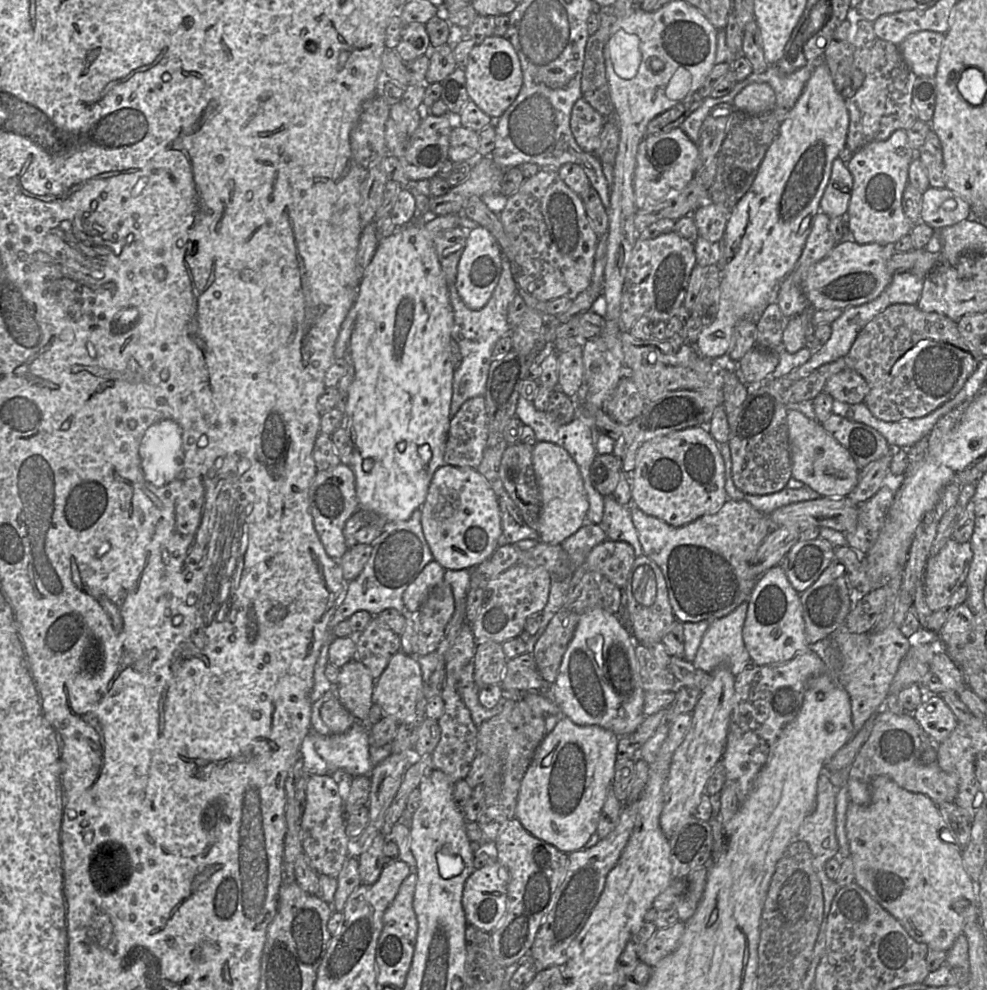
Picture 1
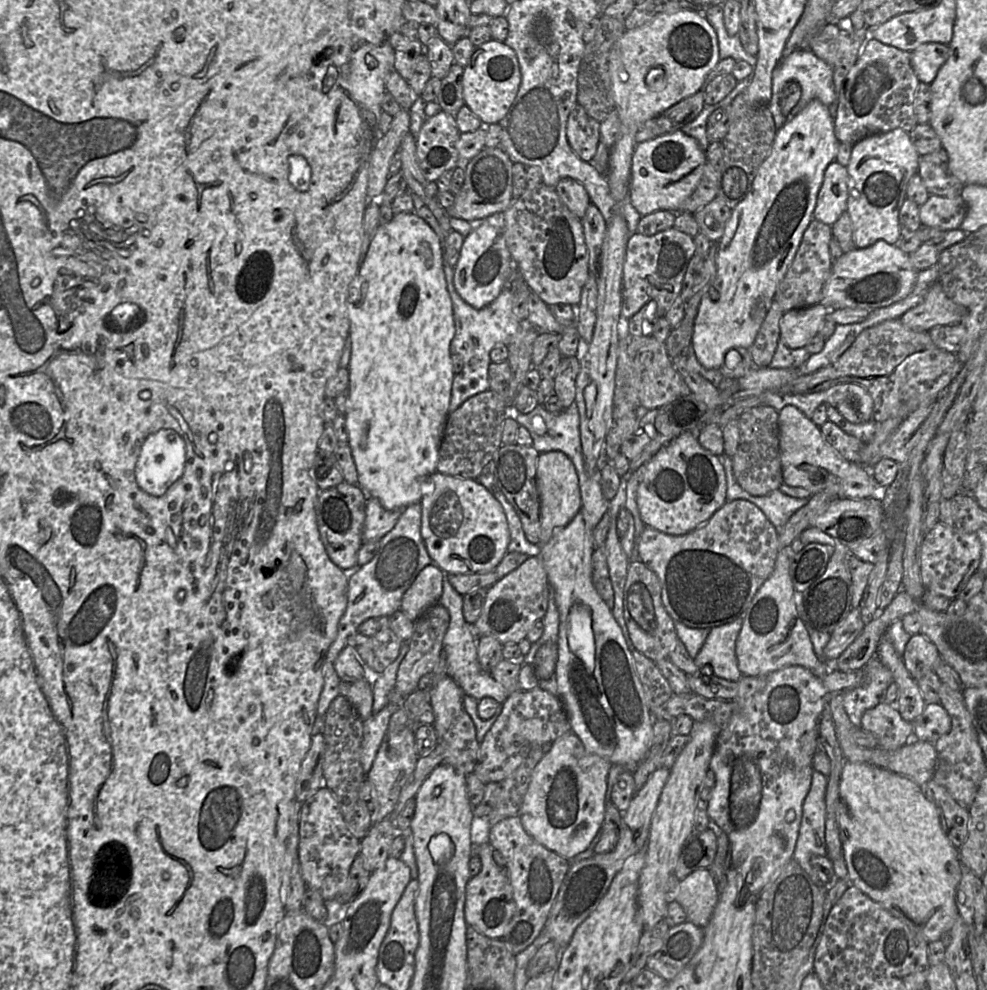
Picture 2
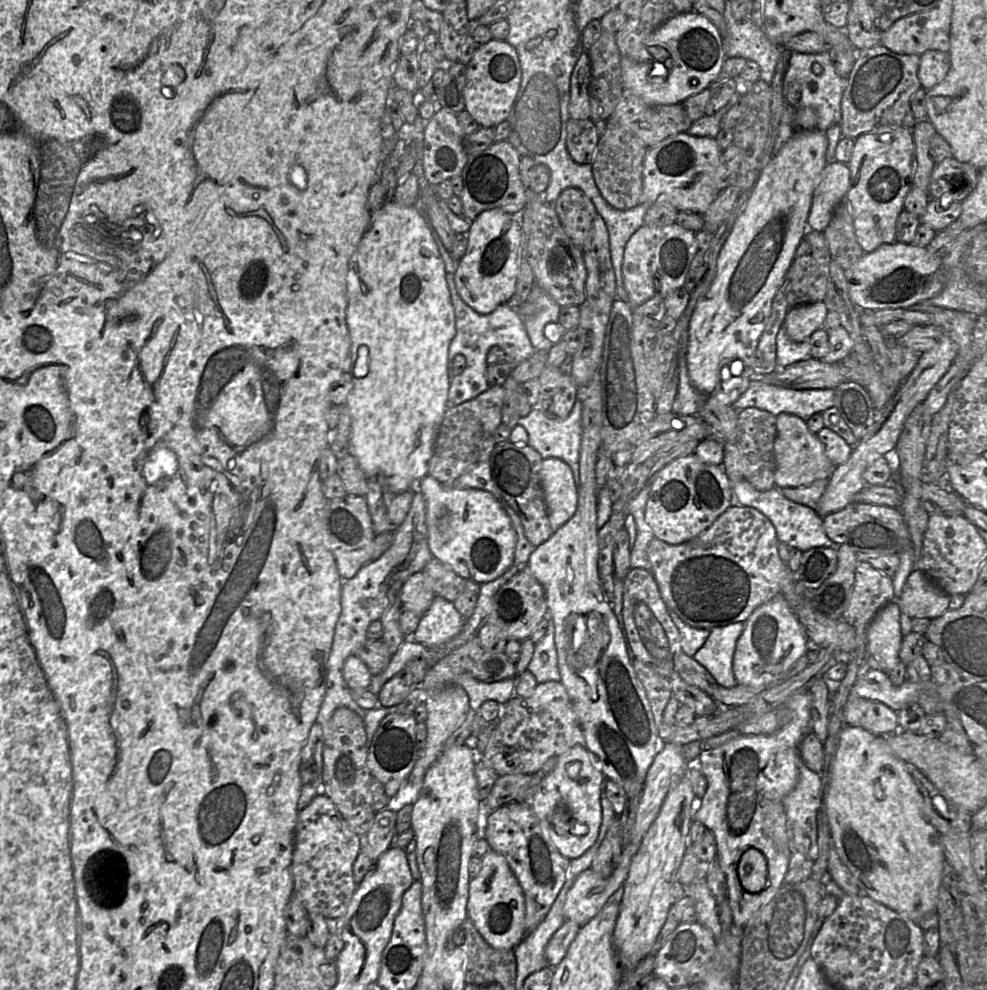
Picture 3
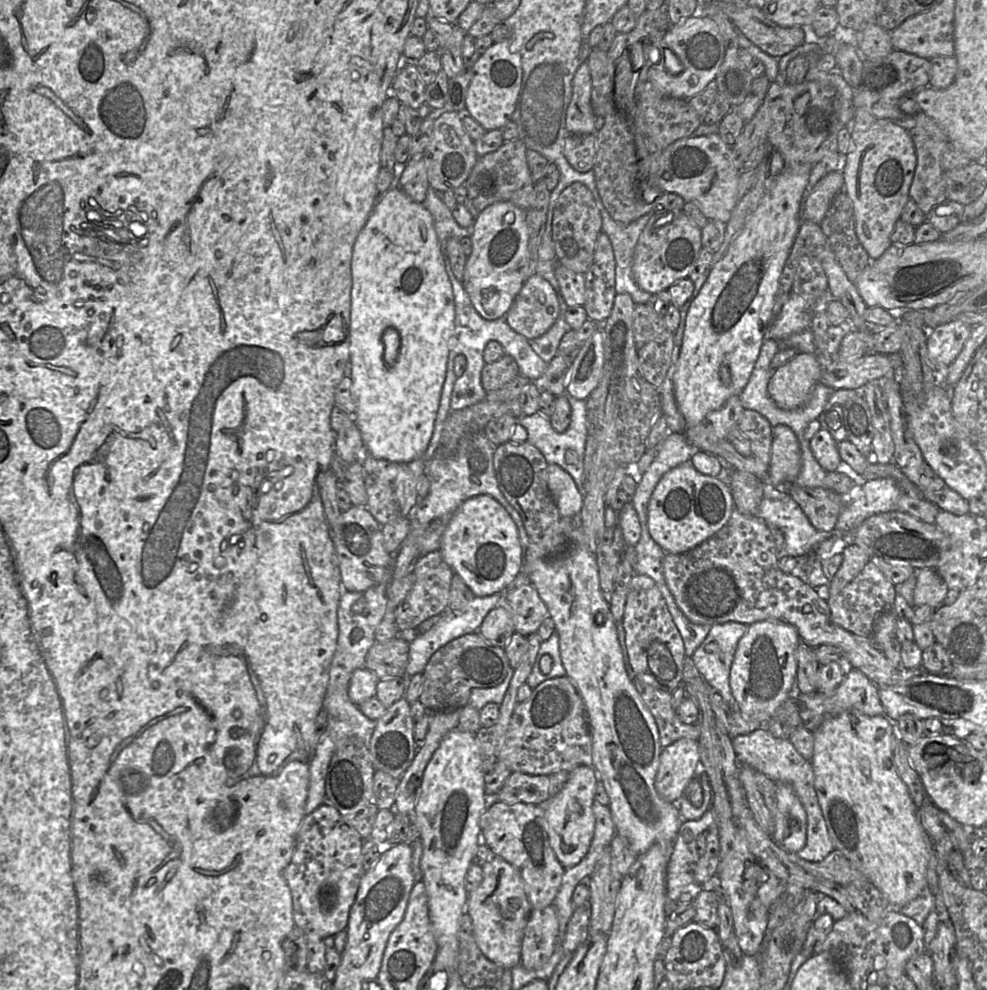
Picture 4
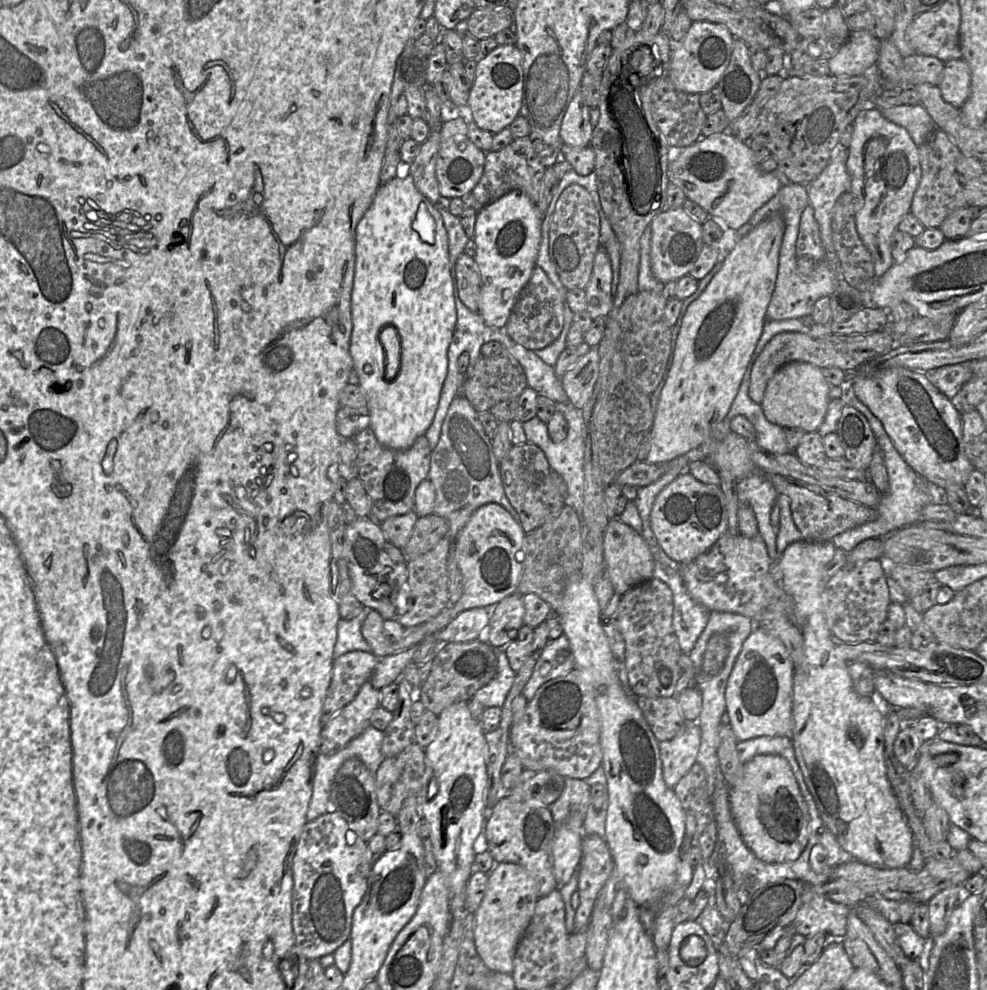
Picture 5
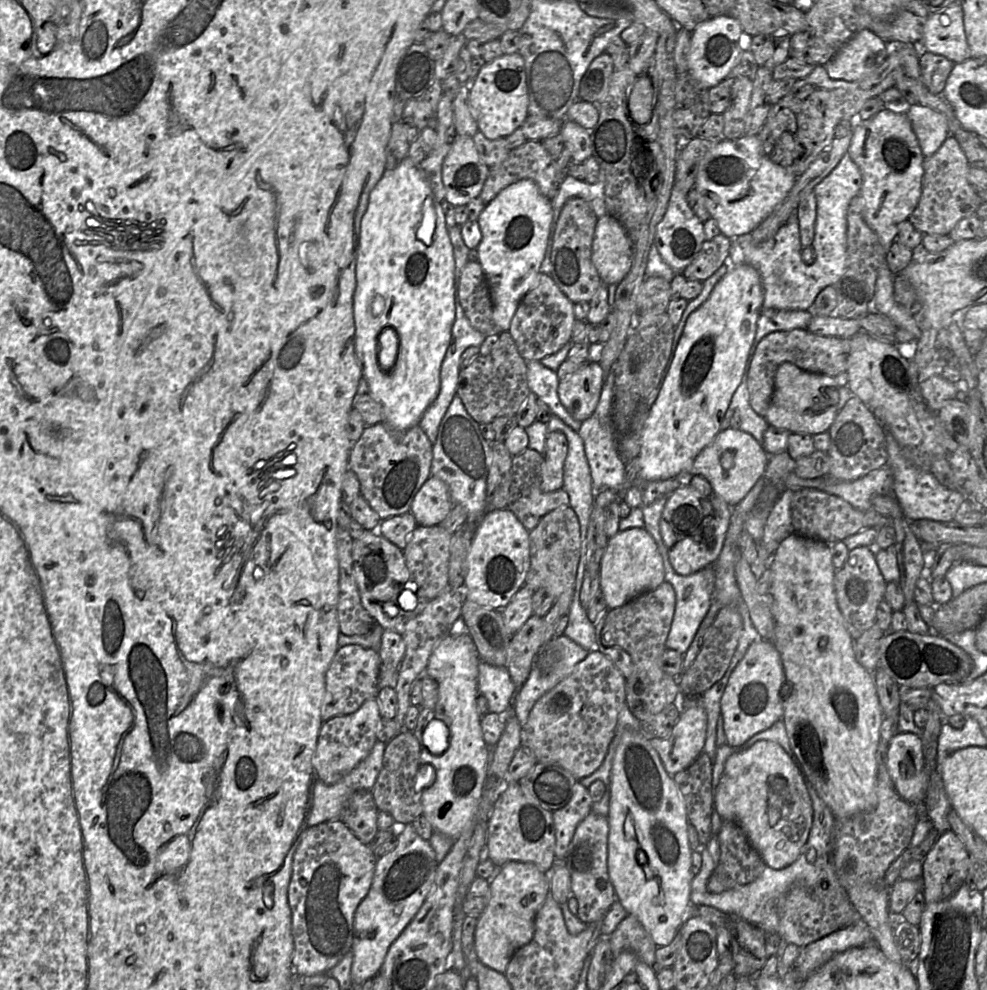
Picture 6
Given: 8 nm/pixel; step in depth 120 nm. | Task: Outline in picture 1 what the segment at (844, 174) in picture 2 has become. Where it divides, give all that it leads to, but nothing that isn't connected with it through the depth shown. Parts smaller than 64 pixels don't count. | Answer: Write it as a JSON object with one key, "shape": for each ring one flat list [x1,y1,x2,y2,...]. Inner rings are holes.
{"shape":[[838,157,834,159,828,184,820,200,820,212,831,217,846,217,853,177]]}

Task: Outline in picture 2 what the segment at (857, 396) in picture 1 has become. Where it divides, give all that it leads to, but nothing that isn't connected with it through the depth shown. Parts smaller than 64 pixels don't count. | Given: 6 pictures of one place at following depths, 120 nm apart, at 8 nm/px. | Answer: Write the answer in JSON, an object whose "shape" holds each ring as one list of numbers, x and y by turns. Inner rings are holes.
{"shape":[[840,383,825,391,826,404,831,405,851,423,872,419,873,399,868,390,857,383]]}

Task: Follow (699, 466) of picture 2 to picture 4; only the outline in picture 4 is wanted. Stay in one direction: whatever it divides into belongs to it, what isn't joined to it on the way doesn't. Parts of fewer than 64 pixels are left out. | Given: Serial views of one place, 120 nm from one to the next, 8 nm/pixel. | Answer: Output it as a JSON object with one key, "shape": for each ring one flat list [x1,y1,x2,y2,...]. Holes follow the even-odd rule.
{"shape":[[688,461,668,471,656,485,648,503,648,530,666,553,682,554,718,532,733,509,729,485,718,477,698,472]]}

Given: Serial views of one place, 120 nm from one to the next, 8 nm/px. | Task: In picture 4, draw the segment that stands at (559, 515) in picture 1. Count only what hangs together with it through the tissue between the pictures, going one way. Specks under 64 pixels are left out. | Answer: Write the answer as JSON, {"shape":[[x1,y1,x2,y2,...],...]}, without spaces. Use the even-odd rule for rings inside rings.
{"shape":[[548,464,547,482,561,517,576,519,584,497,571,475,557,464]]}

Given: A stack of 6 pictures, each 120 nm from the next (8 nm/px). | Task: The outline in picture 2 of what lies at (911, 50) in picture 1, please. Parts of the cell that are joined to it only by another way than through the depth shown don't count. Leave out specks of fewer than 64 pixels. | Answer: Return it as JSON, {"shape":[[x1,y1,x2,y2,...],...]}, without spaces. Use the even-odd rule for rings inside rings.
{"shape":[[928,42,910,52,912,68,920,82,931,84,948,58,947,44]]}

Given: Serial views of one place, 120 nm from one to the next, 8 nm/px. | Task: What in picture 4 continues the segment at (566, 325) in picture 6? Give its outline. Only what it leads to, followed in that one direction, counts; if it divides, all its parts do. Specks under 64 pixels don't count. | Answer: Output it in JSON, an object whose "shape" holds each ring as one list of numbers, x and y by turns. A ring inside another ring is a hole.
{"shape":[[534,273,523,284,505,319,514,331,532,340,547,332,558,315,559,302,553,287]]}

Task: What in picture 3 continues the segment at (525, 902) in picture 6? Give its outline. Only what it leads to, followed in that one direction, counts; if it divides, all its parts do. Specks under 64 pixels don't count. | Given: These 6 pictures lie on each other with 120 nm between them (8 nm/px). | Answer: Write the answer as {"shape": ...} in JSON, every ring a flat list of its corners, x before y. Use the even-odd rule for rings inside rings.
{"shape":[[490,850,481,861,480,873,469,883,468,919,493,948,514,949,526,936,526,905,523,890,502,855]]}

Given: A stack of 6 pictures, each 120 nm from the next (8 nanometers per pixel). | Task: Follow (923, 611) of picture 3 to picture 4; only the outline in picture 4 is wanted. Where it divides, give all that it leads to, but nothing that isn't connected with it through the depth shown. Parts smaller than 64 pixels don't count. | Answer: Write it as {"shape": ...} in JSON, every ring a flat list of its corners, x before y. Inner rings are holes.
{"shape":[[922,568,915,570,917,580,914,588,914,602,916,606,929,605,939,608,949,590,947,584,936,569]]}

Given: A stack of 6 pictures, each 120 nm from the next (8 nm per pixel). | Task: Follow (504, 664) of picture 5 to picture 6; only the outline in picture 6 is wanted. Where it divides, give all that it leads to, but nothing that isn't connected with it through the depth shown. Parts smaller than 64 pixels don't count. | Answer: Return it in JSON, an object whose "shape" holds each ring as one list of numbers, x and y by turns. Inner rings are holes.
{"shape":[[484,661,479,662,478,666,478,691,488,701,489,711,497,713,504,717,511,715,512,713,506,713,508,708,511,708,514,700,514,691,516,686,514,685,507,667,493,666]]}

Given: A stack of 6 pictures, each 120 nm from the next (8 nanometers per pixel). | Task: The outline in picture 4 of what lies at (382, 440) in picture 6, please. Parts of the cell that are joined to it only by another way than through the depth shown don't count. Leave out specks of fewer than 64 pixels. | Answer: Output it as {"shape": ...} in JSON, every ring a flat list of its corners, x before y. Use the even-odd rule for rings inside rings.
{"shape":[[369,452,364,453,362,466,367,492,366,508,380,525,410,517,418,502,418,483,426,473,426,463,423,458,408,463,396,463,377,458]]}

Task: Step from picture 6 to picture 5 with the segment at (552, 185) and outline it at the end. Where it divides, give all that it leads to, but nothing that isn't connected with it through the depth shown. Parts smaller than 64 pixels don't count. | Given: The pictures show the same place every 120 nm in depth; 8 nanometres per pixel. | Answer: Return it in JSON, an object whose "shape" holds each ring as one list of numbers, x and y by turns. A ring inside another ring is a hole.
{"shape":[[529,138,515,139,507,147,499,151,486,153,483,174,472,190,475,197,473,207,480,211,512,190,521,190,536,204,541,196,543,178,546,168,539,161,533,141]]}

